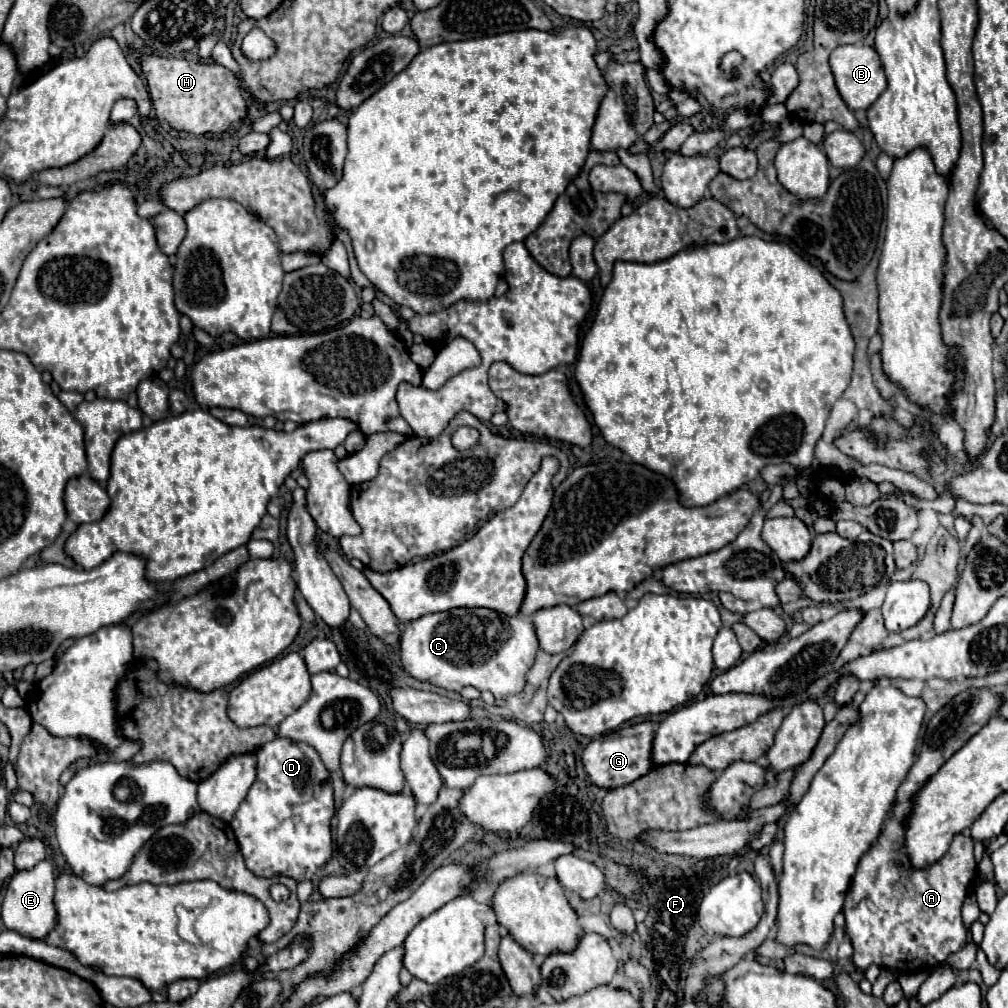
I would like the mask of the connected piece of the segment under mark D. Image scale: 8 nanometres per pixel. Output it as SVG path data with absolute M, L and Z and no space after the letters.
M276 737L258 749L256 781L230 825L252 873L258 877L288 875L304 881L312 879L332 855L332 815L332 781L316 749L308 743Z

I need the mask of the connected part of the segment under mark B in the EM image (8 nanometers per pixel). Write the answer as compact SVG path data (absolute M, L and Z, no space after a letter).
M862 43L836 47L830 55L830 67L832 67L834 79L836 79L836 87L844 99L844 103L852 111L868 109L886 89L886 75L884 75L880 57L874 47L866 47Z

